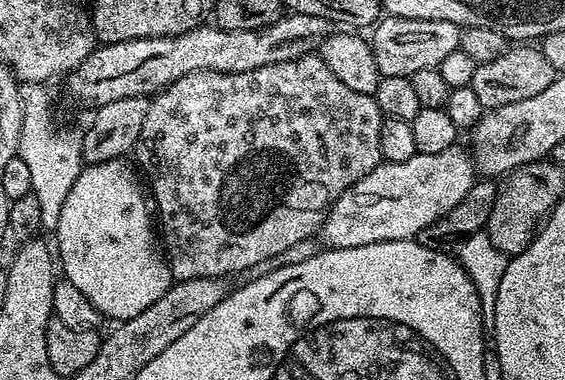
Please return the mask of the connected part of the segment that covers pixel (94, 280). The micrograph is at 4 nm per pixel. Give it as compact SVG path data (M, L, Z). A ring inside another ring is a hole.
M117 158L104 164L83 165L75 184L65 197L56 229L56 254L61 262L61 273L72 284L76 284L76 288L80 288L84 296L88 296L92 308L96 308L103 319L114 318L115 323L140 316L140 312L144 312L144 308L149 308L151 304L156 304L156 300L160 300L160 296L164 296L164 292L168 292L172 284L170 263L164 257L164 250L156 233L156 218L152 213L147 191L140 181L139 171L128 163L129 161Z

